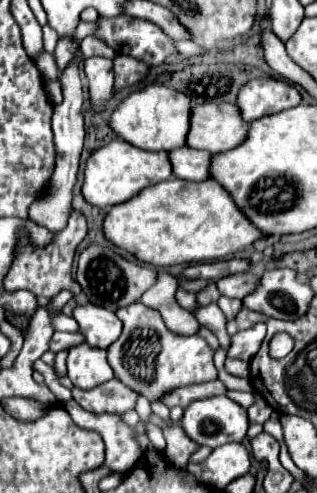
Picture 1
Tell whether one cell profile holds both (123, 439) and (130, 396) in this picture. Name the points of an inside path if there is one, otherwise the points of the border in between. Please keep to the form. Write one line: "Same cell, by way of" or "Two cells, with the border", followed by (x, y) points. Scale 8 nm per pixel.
Two cells, with the border (73, 400), (81, 408), (84, 408), (87, 412), (93, 412), (93, 414), (122, 416)

